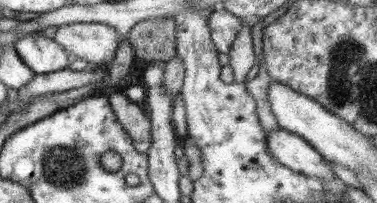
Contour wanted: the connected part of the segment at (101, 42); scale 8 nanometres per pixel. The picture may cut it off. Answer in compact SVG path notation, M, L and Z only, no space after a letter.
M103 23L61 25L51 35L73 58L85 59L90 66L112 61L121 41L116 28Z

